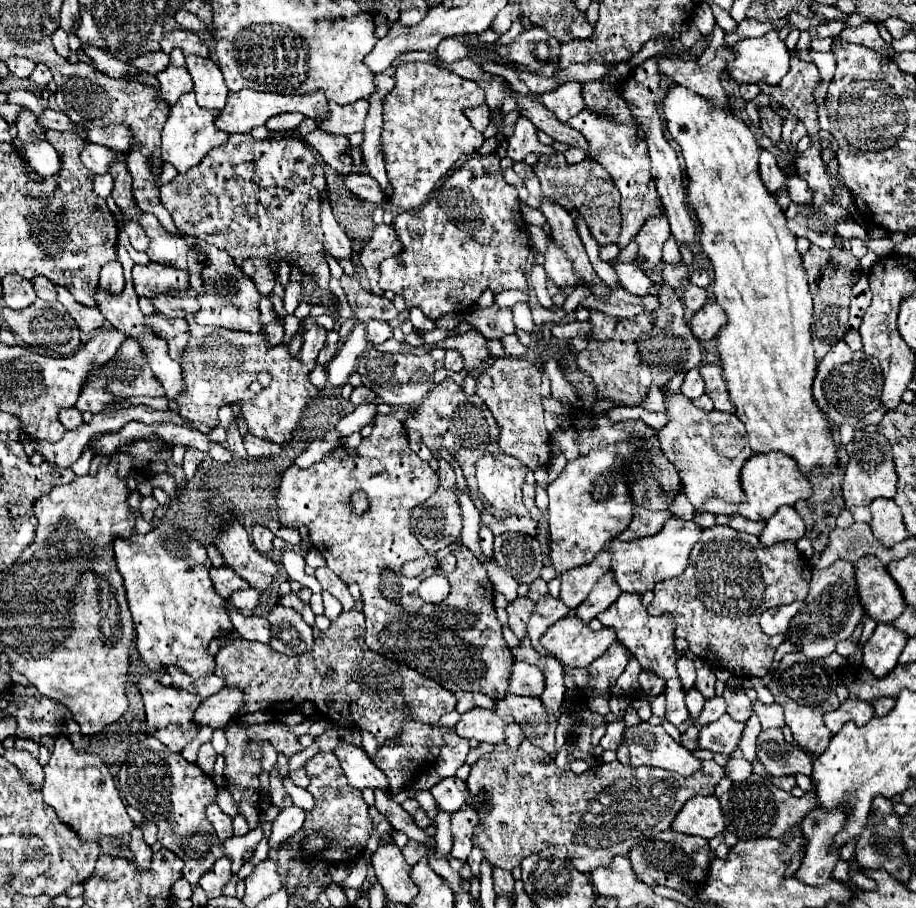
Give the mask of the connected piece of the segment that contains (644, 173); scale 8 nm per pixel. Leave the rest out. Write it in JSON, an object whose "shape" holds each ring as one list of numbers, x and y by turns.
{"shape":[[579,112,579,116,573,116,569,120,569,126,573,126,575,130,579,130,587,144,589,144,589,156,595,158,615,180,619,192,621,192,621,234,617,240,619,248,625,248,631,238,639,232,639,228,655,216,663,214,663,206,661,200,657,196,655,184,651,180,649,174,649,150,643,138,639,138,637,134,637,124,635,120,621,124,615,122,615,118,609,116,595,116,595,112]]}

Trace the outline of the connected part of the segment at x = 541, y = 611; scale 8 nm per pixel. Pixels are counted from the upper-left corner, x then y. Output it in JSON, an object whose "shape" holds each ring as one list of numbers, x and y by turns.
{"shape":[[547,594,547,596,537,600,533,614,529,618,529,626,527,626,531,644,535,650,539,648,539,638,545,634,545,630,551,624,555,624,559,618,565,618,567,614,569,614,569,608,559,598,553,598]]}

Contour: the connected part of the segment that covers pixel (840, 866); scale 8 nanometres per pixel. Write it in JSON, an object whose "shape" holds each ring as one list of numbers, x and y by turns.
{"shape":[[839,858,839,862,835,864,835,868,833,868,831,876,833,876,835,880,843,882,843,884,851,884,851,882,849,882,849,868,847,868,847,860,841,860,841,858]]}

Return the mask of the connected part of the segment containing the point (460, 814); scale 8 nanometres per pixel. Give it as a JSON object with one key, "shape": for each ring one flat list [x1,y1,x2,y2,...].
{"shape":[[465,804,463,808,459,808,457,812,451,814,451,832,453,832,451,856,453,858,467,860,467,856,473,848,471,834,473,834,473,828,475,828,477,820,479,820,477,810,471,804]]}

